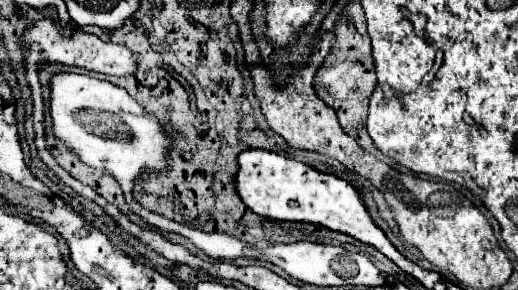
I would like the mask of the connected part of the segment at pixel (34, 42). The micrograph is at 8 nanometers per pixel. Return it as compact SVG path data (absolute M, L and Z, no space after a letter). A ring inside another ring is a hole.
M40 19L34 23L34 27L26 29L21 37L21 43L26 49L26 73L28 73L28 83L32 89L32 99L34 99L34 127L40 123L44 127L44 101L42 101L42 83L38 79L38 71L44 63L62 63L62 65L74 65L82 67L86 71L96 71L104 75L114 75L114 77L128 77L136 73L136 59L130 49L114 43L104 43L96 35L88 35L82 31L74 31L74 39L66 39L60 35L60 31L54 27L52 19Z

